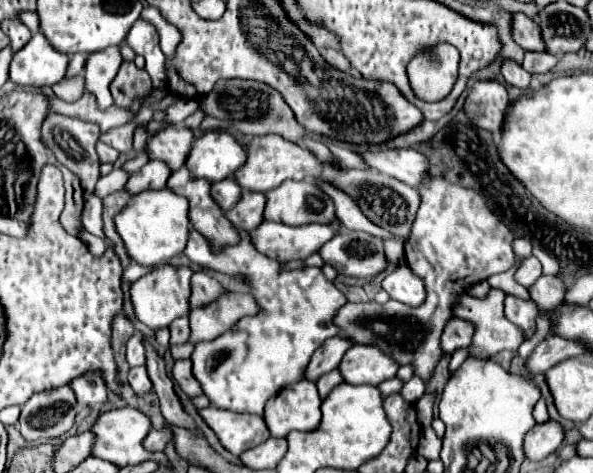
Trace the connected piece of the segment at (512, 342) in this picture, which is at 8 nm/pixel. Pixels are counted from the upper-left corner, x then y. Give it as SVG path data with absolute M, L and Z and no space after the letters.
M491 288L489 294L485 298L475 298L469 292L461 292L457 294L451 312L455 318L467 320L475 326L475 334L473 334L473 342L469 344L469 358L491 358L497 352L509 350L515 352L521 346L521 330L517 330L517 326L513 326L509 320L505 320L503 316L503 300L505 300L505 292L499 288Z

